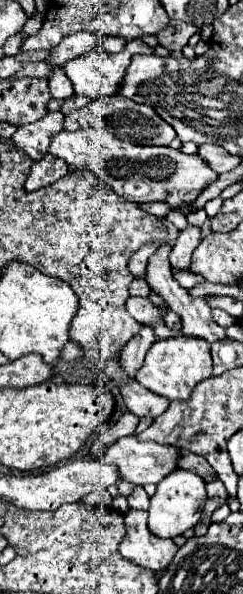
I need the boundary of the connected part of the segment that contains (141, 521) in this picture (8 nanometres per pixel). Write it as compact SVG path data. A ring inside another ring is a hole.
M145 510L125 512L125 536L119 544L119 552L123 558L159 572L169 566L177 550L179 546L173 540L159 538L149 532Z

